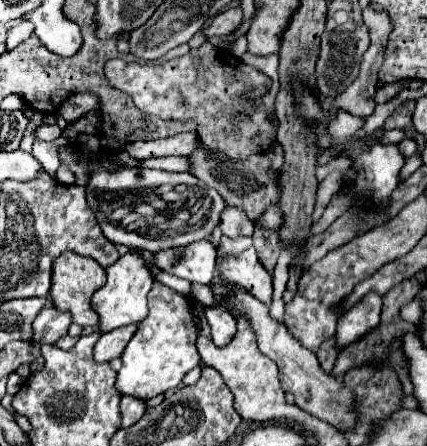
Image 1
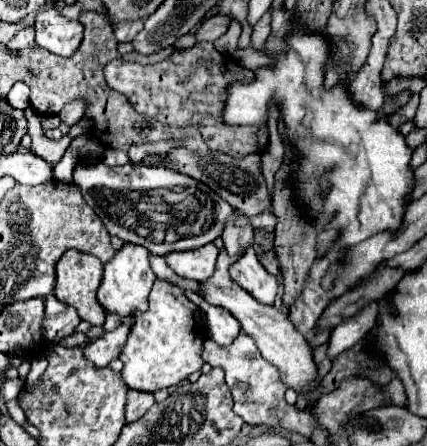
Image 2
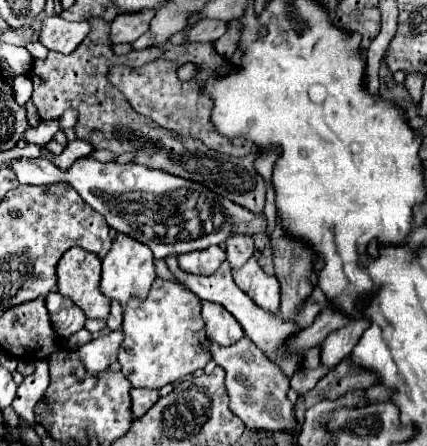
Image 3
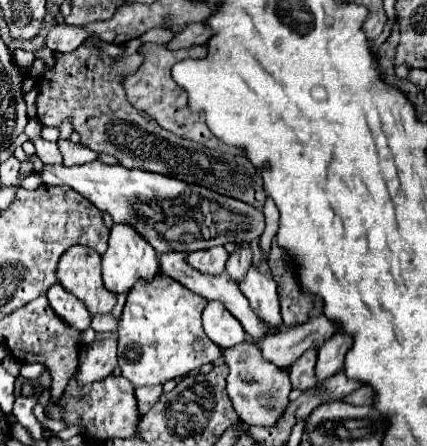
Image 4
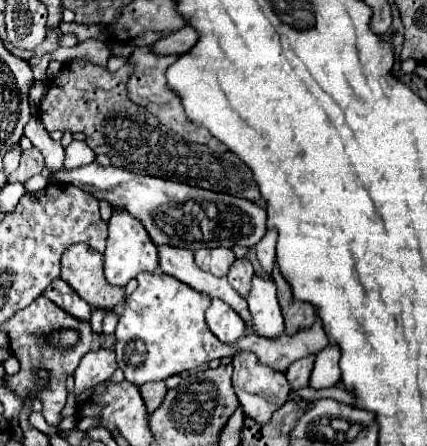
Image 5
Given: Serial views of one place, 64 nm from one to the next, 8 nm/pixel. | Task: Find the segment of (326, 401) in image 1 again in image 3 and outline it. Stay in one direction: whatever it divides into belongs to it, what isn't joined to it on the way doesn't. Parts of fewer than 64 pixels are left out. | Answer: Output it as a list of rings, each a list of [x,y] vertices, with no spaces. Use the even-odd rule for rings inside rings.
[[[168,256],[168,258],[166,258],[166,266],[168,266],[170,272],[172,272],[188,290],[192,290],[198,298],[208,300],[208,302],[222,304],[222,306],[240,322],[240,326],[244,328],[246,336],[248,336],[272,362],[276,362],[276,364],[284,370],[286,376],[292,376],[292,374],[296,372],[296,368],[300,368],[300,356],[290,356],[290,358],[284,360],[284,358],[280,358],[280,356],[274,354],[274,350],[276,350],[278,346],[282,346],[282,342],[284,342],[290,334],[294,334],[294,332],[298,330],[298,326],[296,326],[294,322],[290,322],[290,320],[282,320],[280,316],[272,316],[270,312],[264,312],[262,308],[256,308],[256,304],[236,286],[236,282],[234,282],[234,278],[232,278],[232,272],[230,272],[230,268],[228,268],[226,262],[224,262],[224,264],[218,268],[218,272],[214,272],[212,276],[196,276],[196,274],[184,272],[184,270],[178,266],[176,256]]]

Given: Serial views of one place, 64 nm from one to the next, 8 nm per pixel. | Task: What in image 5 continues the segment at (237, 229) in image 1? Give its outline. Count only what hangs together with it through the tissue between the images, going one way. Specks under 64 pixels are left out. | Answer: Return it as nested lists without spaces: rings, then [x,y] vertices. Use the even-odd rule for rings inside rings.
[[[246,258],[236,260],[236,264],[232,264],[232,272],[228,272],[228,282],[232,284],[232,288],[236,288],[236,292],[242,298],[248,298],[252,278],[254,278],[254,268]]]

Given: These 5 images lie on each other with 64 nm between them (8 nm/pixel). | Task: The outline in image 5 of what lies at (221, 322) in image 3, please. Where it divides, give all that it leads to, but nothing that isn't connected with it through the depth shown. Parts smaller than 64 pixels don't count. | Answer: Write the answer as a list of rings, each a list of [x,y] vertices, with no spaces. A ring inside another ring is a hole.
[[[214,298],[206,310],[206,324],[222,342],[236,342],[248,334],[244,320],[220,298]]]

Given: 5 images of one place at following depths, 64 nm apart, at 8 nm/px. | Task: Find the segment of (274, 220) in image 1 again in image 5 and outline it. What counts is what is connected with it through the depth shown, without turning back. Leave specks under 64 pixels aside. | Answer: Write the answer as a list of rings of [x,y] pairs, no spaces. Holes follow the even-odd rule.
[[[96,162],[88,166],[80,166],[74,170],[60,170],[50,176],[54,180],[84,188],[84,192],[92,192],[98,200],[106,200],[116,208],[124,208],[132,212],[132,216],[140,218],[144,228],[148,230],[154,244],[172,244],[178,248],[232,248],[244,246],[252,248],[266,234],[266,212],[260,204],[228,196],[222,192],[212,192],[204,188],[188,188],[188,184],[176,184],[168,180],[156,180],[152,176],[136,176],[124,168],[100,166]]]

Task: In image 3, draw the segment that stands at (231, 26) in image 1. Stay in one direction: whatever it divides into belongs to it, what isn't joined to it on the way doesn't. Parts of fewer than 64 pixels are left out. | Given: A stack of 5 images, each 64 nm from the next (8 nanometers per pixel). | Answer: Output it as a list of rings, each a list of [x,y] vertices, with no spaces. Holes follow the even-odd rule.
[[[198,20],[188,32],[186,32],[186,44],[190,42],[216,42],[226,32],[226,24],[220,20]]]

